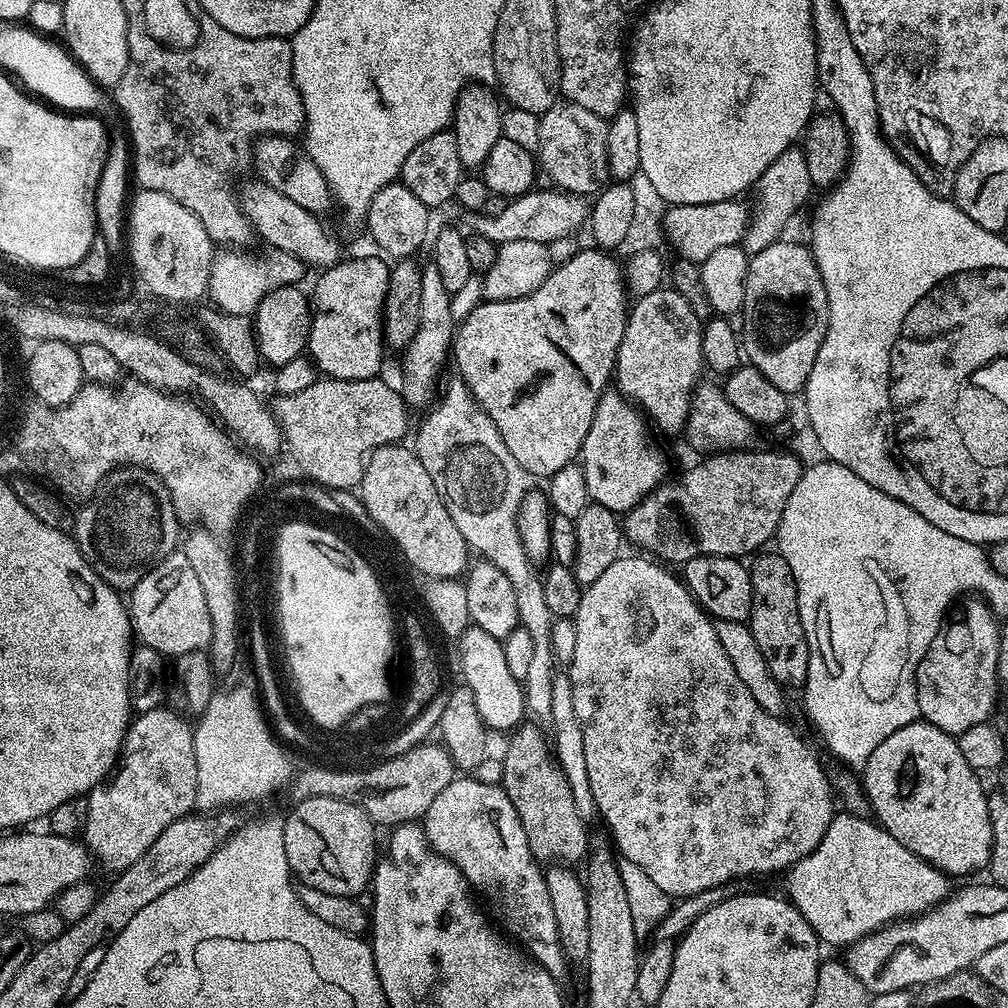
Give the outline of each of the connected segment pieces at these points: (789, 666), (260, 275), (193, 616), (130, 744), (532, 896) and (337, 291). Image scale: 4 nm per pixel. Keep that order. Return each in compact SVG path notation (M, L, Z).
M761 551L752 561L757 560L753 564L750 564L752 574L752 605L750 606L750 614L746 623L753 632L754 641L758 644L762 657L765 658L770 675L780 685L783 685L785 689L791 690L791 688L796 688L796 690L800 690L803 689L808 677L810 650L808 649L806 630L802 626L802 618L798 614L798 594L796 593L794 574L790 574L790 566L786 566L786 558L782 558L779 551L768 551Z
M224 250L213 255L212 269L208 279L208 292L216 299L215 307L222 312L251 317L262 302L262 298L272 288L281 284L296 284L306 272L305 265L293 256L281 255L279 251L269 251L263 260L260 256L247 256L244 250Z
M182 550L170 553L162 558L148 573L146 573L133 588L130 589L130 615L132 631L135 639L141 644L158 650L166 658L175 658L182 654L199 652L207 649L212 642L212 627L210 626L210 610L206 610L206 598L202 595L202 586L198 577L190 567L190 561Z
M167 707L141 712L129 723L120 759L110 778L93 788L86 797L88 809L83 843L92 853L95 863L99 867L101 864L102 867L109 868L112 874L125 872L134 862L138 862L138 858L150 850L154 838L158 838L158 834L162 834L170 822L189 815L196 808L196 791L200 779L194 754L194 728L181 713Z
M454 778L446 790L442 790L442 794L430 802L422 818L422 827L429 846L458 866L473 889L488 899L489 906L504 923L503 931L550 975L563 978L570 964L565 960L558 942L544 872L530 854L526 830L522 830L522 822L518 822L518 814L503 787L475 778Z
M379 255L376 256L360 256L357 260L341 259L339 264L334 264L331 268L325 268L317 275L320 277L317 278L312 292L310 291L312 321L308 330L306 352L317 373L323 374L329 380L375 380L381 375L380 367L384 364L384 352L386 353L386 345L384 343L384 299L386 298L386 290L388 289L388 270L390 264L387 259L381 258Z

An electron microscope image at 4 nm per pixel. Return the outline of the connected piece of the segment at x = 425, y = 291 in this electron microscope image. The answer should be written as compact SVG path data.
M431 260L421 265L422 289L421 309L419 310L419 324L411 342L403 349L402 372L404 382L400 385L401 395L407 405L427 404L433 399L433 392L440 370L450 352L455 339L456 321L452 314L451 293L449 293L439 277L439 271Z

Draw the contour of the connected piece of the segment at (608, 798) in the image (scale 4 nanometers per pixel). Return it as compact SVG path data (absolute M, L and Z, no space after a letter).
M644 554L638 556L621 555L620 559L616 560L609 568L600 575L594 583L587 585L581 594L581 601L578 603L577 612L574 617L576 628L575 647L573 658L566 665L566 675L570 682L570 690L574 690L574 714L578 714L578 722L582 726L582 742L586 750L586 775L590 778L590 794L596 803L596 810L599 819L604 819L608 823L607 831L610 833L610 839L614 845L615 851L621 857L634 862L646 872L647 877L651 879L671 898L683 898L694 894L701 894L704 890L709 890L711 887L722 887L729 882L737 881L738 876L752 876L762 872L777 872L781 873L797 864L802 858L806 858L806 854L810 854L818 846L818 842L822 842L822 834L826 834L826 830L830 826L834 809L832 809L832 800L834 804L834 788L830 783L830 776L824 773L824 768L820 765L820 760L814 753L808 749L808 744L791 728L785 721L786 719L779 716L772 716L766 710L758 706L754 702L754 697L746 688L745 683L738 678L737 671L734 670L733 663L726 658L726 653L722 650L722 645L718 642L718 636L715 634L715 626L713 619L697 604L696 599L689 592L683 579L679 575L674 576L667 572L663 563L657 562L655 559L649 558Z

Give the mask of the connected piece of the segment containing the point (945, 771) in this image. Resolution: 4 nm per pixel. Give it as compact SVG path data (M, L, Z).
M927 722L907 724L902 726L902 730L894 730L894 734L890 734L890 738L886 738L886 742L882 742L882 746L878 746L878 750L874 750L874 754L870 754L870 758L862 769L864 795L867 796L871 811L879 824L890 834L894 834L894 838L898 838L898 842L902 842L902 846L906 846L906 850L918 854L918 858L922 858L927 864L933 864L937 870L952 878L968 876L971 872L978 871L979 868L987 869L992 858L992 819L988 813L989 793L984 792L979 779L981 780L981 777L976 769L970 766L970 762L966 762L966 758L962 758L959 743L949 733L938 730L938 726Z

